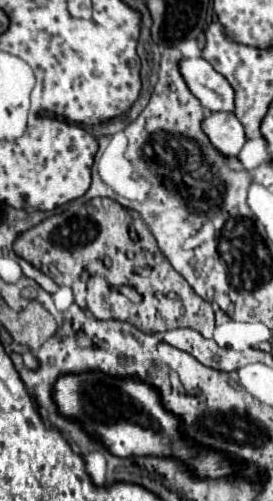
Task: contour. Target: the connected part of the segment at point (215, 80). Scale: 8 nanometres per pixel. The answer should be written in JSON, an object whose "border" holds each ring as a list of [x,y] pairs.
{"border":[[[182,58],[178,66],[188,90],[206,110],[234,112],[234,90],[204,58]]]}

